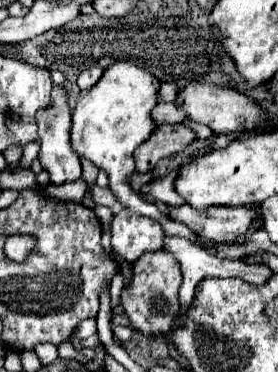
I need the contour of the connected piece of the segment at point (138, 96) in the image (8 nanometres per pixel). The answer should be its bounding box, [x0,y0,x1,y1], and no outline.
[70,61,216,253]

